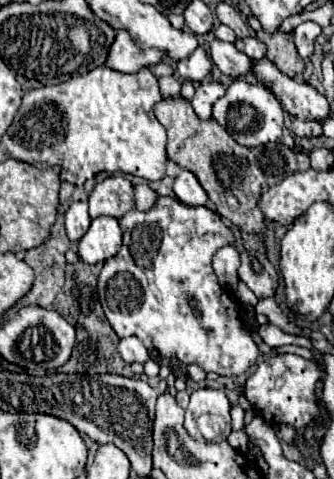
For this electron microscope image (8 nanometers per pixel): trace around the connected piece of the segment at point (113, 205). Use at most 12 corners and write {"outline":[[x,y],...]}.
{"outline":[[122,176],[94,186],[90,216],[122,218],[134,208],[134,188]]}

